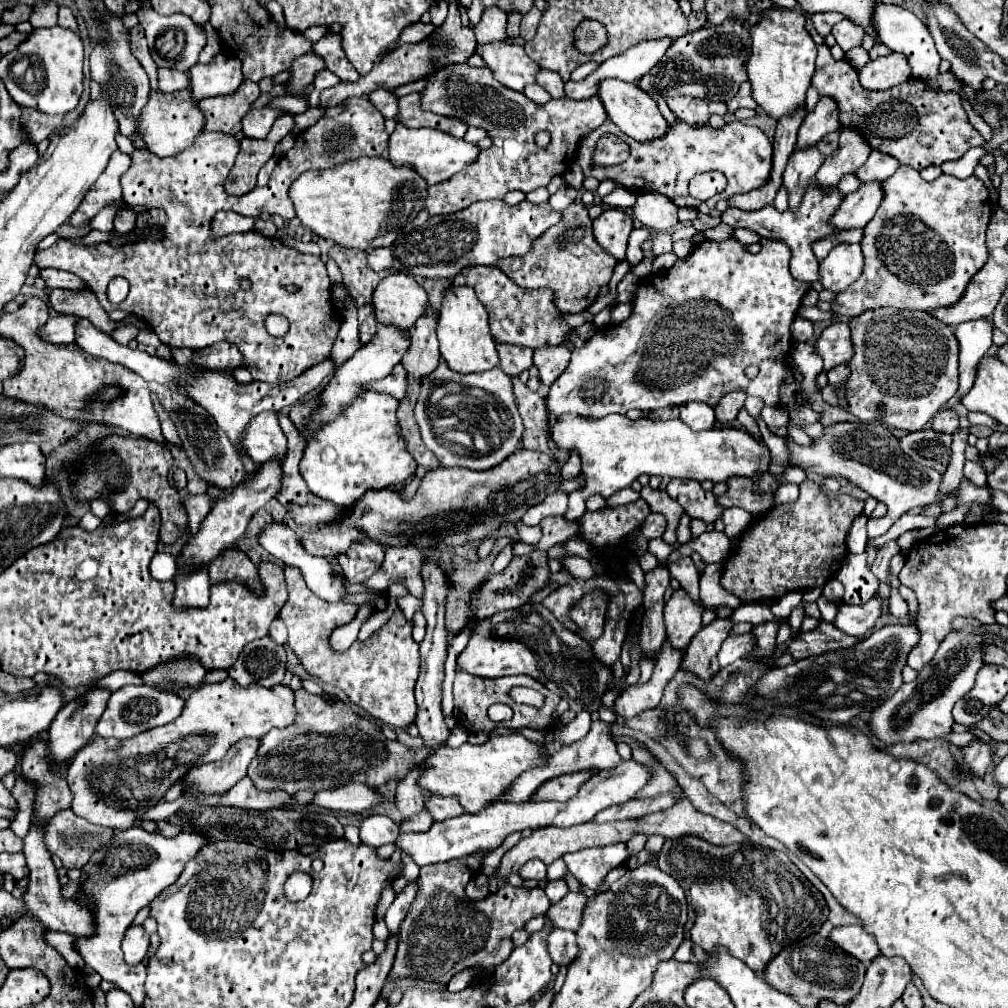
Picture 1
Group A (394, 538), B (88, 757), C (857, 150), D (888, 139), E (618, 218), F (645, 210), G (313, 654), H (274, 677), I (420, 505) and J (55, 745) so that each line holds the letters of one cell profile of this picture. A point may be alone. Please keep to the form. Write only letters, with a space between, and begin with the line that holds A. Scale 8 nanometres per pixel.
A I
B
C
D
E
F
G
H
J

